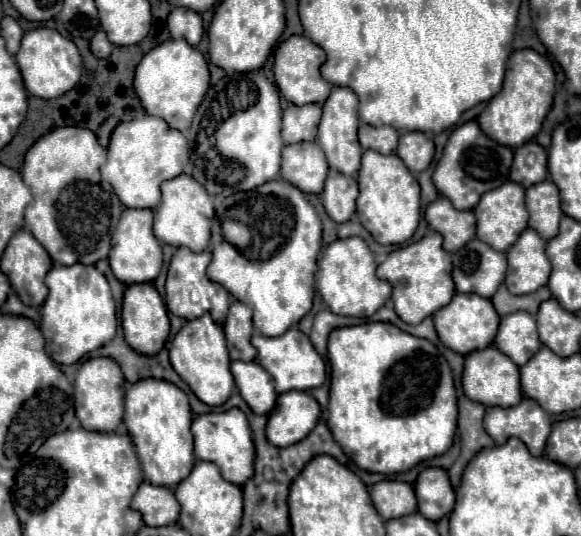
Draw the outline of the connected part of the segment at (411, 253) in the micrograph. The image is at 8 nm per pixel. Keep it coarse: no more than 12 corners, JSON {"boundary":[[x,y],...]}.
{"boundary":[[442,235],[392,251],[376,275],[394,311],[420,323],[454,295]]}

